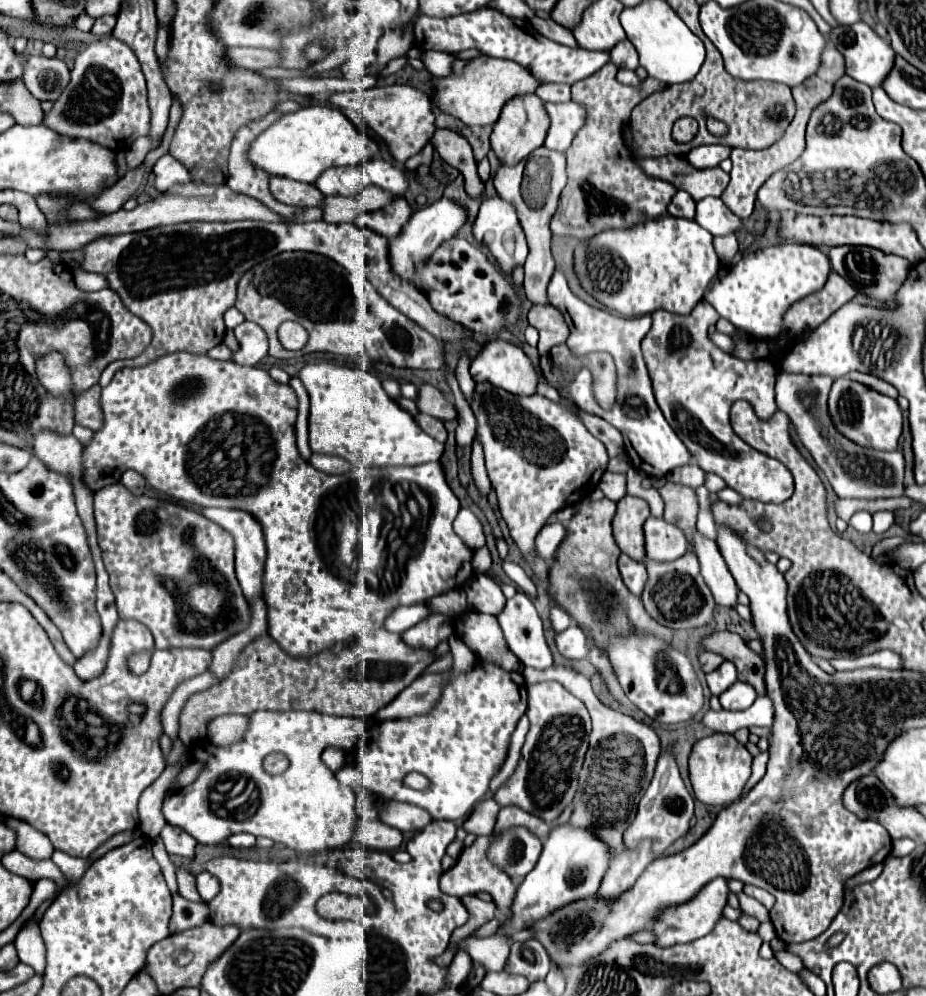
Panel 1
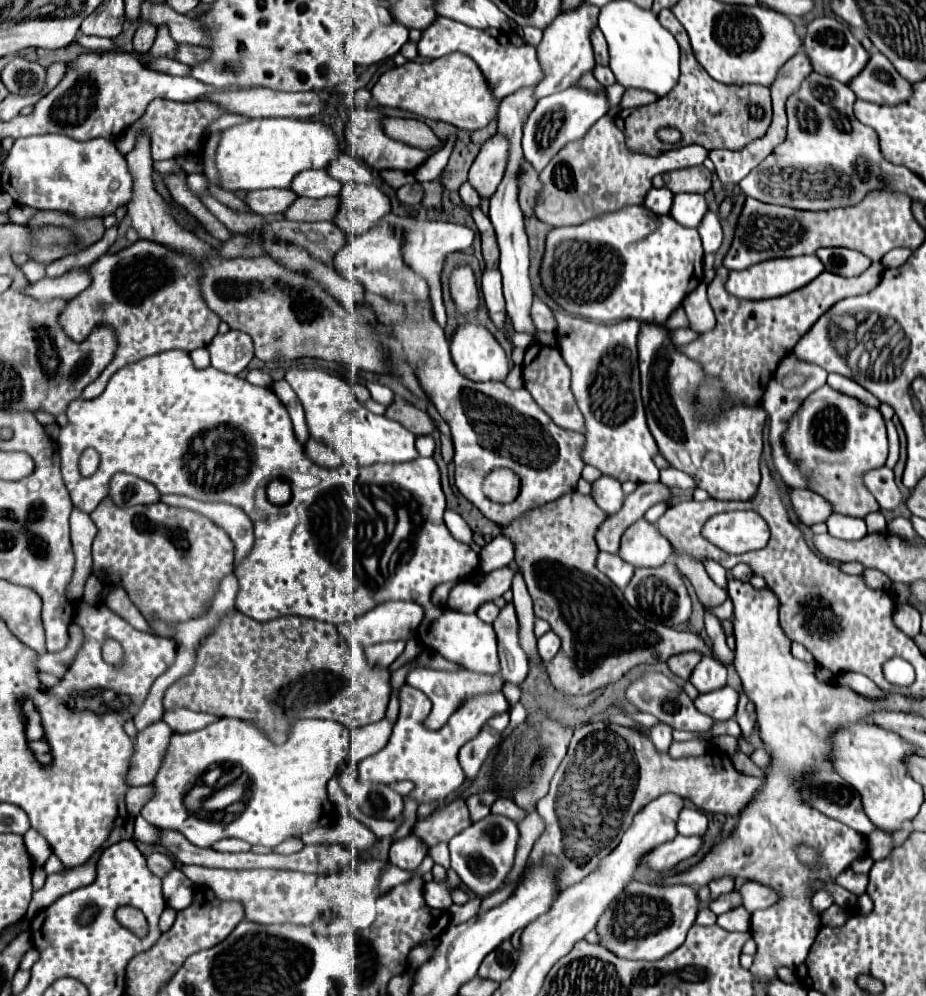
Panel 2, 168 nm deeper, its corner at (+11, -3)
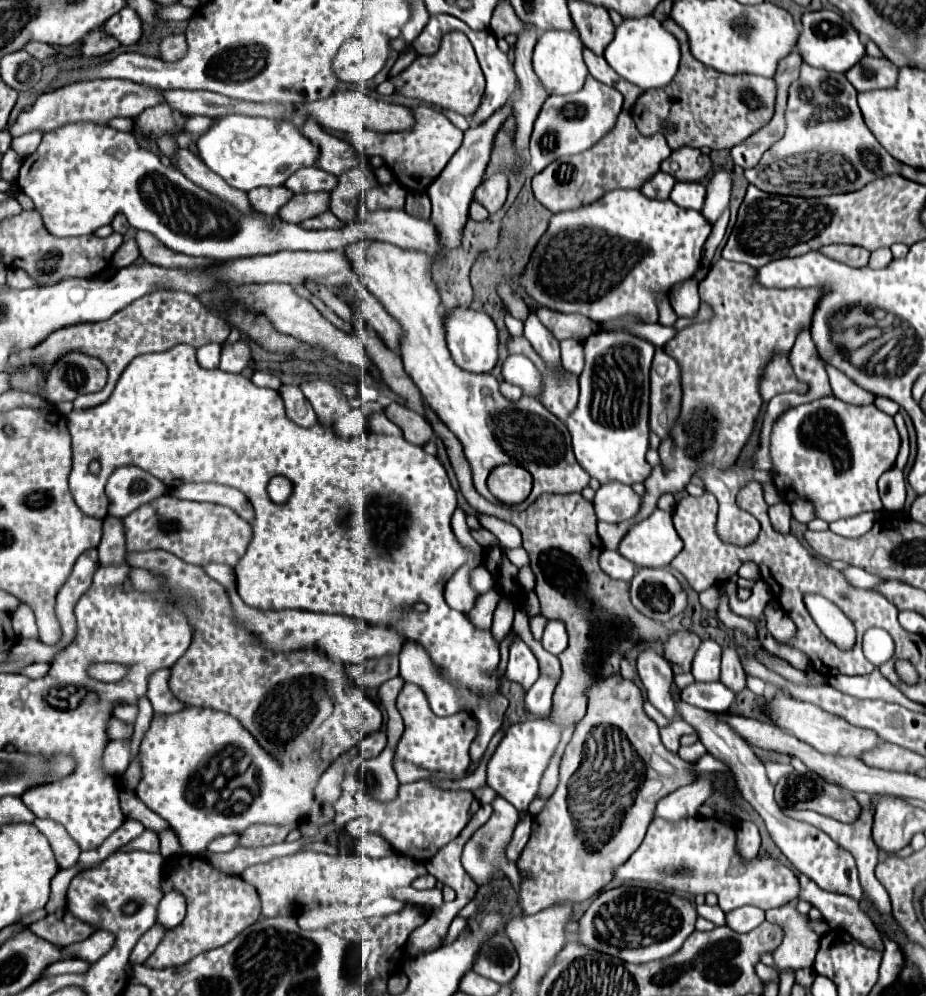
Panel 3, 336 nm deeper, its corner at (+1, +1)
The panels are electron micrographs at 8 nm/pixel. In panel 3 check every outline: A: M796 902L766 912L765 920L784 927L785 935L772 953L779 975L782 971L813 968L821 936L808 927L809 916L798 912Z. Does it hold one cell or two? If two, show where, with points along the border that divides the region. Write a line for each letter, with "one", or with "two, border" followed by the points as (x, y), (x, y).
A: one

